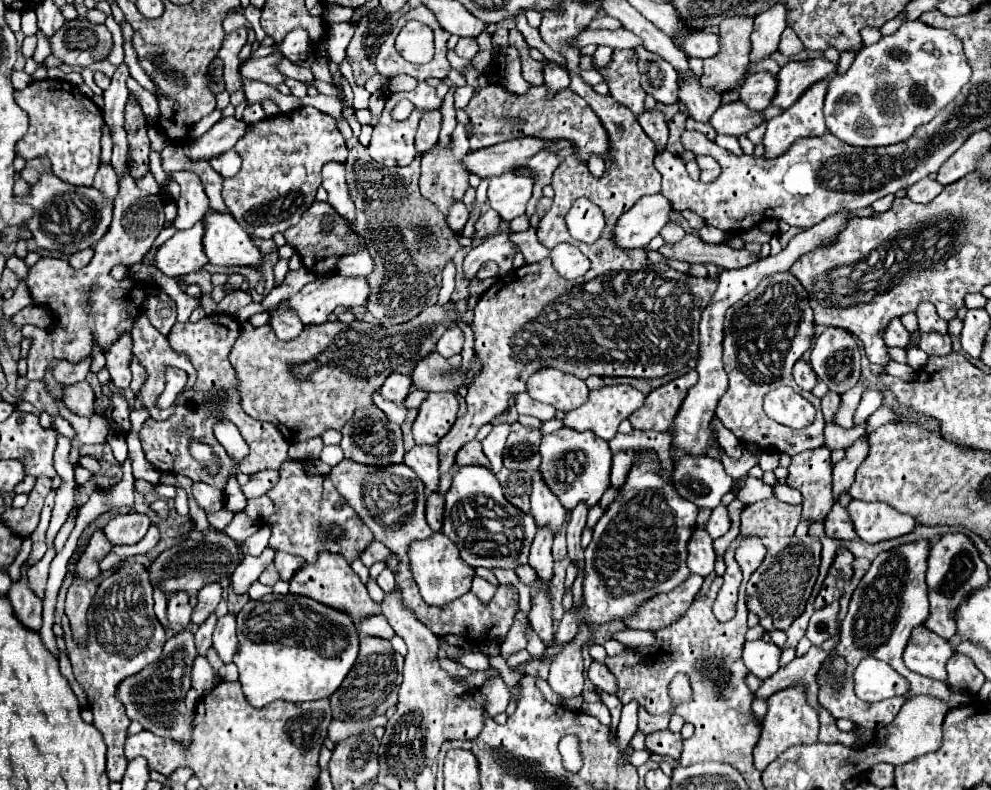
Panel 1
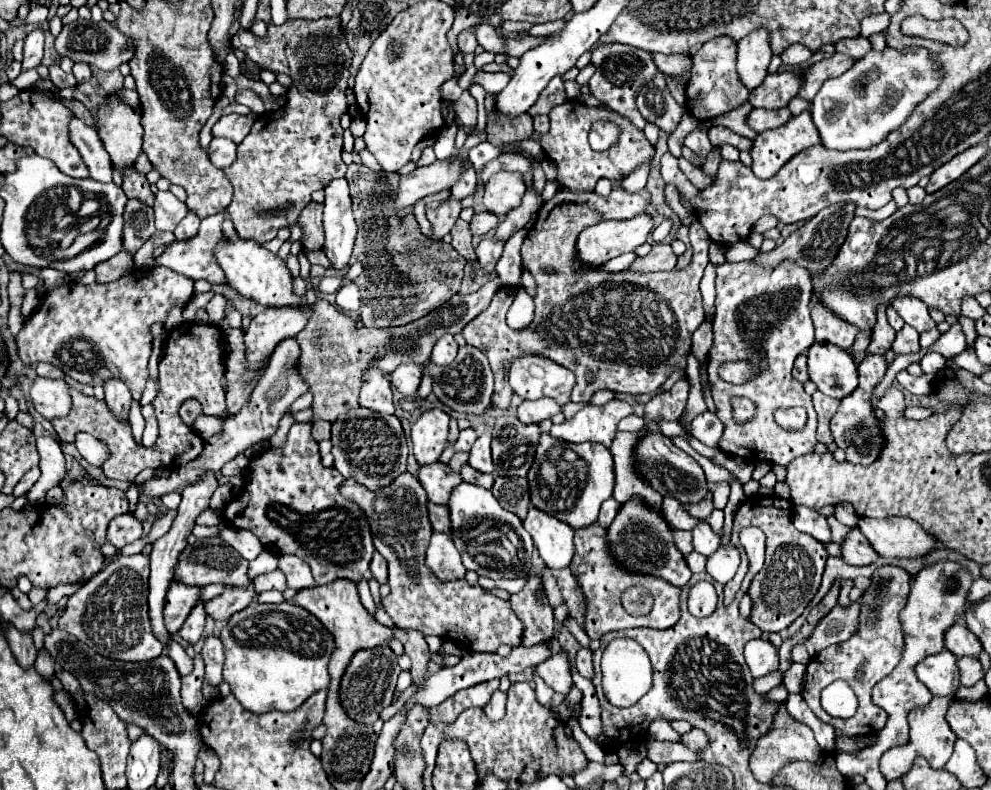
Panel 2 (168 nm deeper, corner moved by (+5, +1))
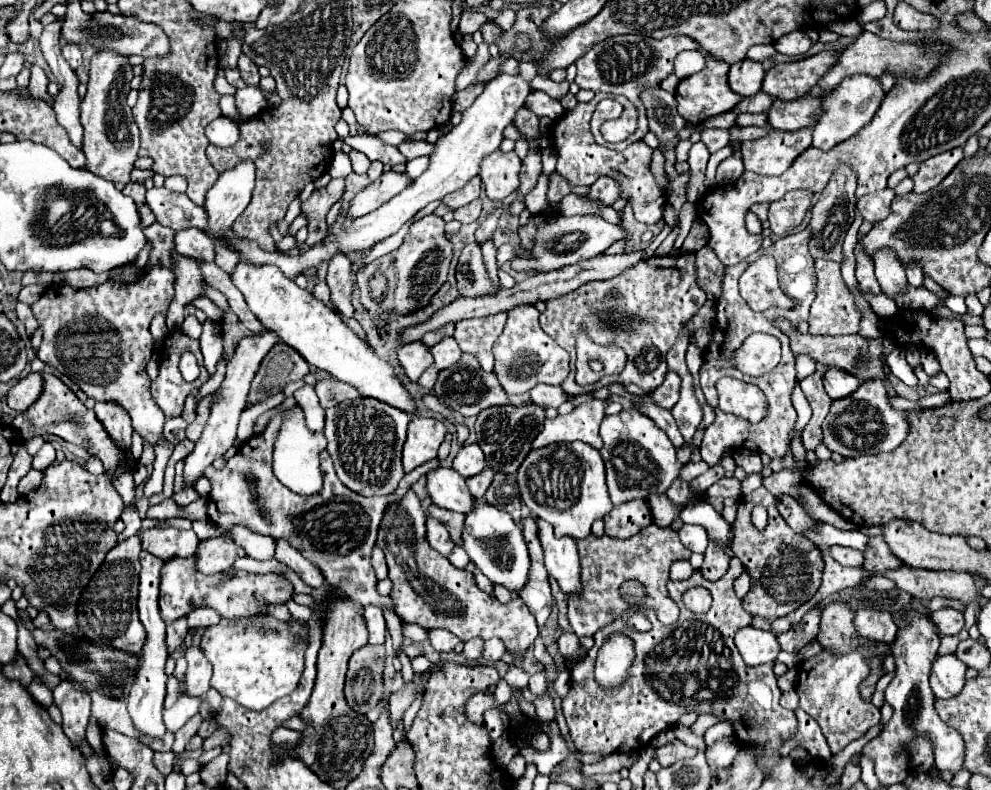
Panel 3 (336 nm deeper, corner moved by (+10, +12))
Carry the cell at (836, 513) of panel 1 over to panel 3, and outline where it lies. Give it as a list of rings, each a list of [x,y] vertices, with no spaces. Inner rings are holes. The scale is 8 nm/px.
[[[868,536],[868,544],[864,550],[864,568],[872,572],[882,572],[890,568],[898,568],[902,562],[892,556],[890,548],[884,544],[882,536]]]

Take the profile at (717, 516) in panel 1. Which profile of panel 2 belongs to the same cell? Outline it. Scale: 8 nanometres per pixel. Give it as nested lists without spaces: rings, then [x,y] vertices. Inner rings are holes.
[[[703,521],[697,523],[697,527],[693,529],[693,549],[705,557],[709,557],[711,553],[715,553],[719,547],[719,537],[711,531],[711,527]]]

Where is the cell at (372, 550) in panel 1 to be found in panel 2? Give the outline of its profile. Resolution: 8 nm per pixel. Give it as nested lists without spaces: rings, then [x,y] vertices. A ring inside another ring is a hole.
[[[375,551],[375,555],[373,555],[371,571],[373,571],[373,577],[375,577],[379,583],[387,583],[387,561],[383,559],[383,555],[381,555],[379,551]]]

